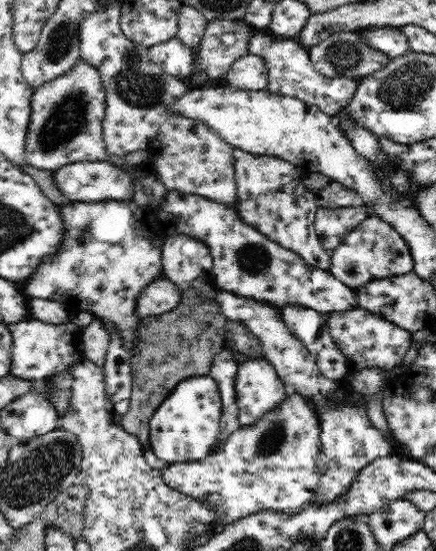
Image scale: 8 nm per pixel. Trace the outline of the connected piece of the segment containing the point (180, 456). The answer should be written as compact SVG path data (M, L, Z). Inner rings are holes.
M212 376L188 377L181 381L174 393L150 419L148 451L169 465L207 457L217 443L222 409L223 395Z

